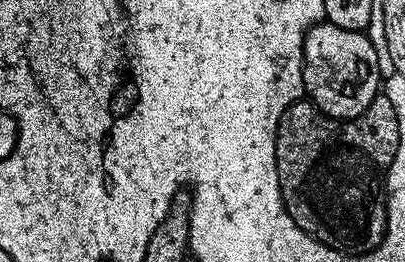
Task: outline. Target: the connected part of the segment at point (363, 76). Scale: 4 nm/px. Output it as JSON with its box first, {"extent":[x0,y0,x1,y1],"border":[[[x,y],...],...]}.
{"extent":[303,21,381,119],"border":[[[326,21],[308,27],[303,39],[303,86],[310,102],[330,119],[358,119],[375,100],[381,87],[381,51],[361,31],[341,29]]]}

